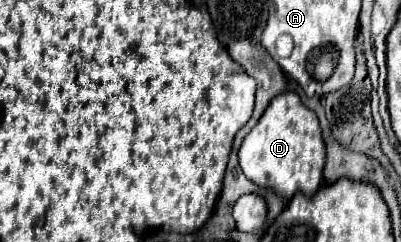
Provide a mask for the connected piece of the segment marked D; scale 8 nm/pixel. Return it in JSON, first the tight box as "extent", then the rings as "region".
{"extent":[238,91,326,199],"region":[[[286,91],[276,95],[276,99],[272,99],[272,103],[266,107],[256,127],[246,135],[238,157],[242,171],[250,181],[272,189],[284,199],[292,199],[296,191],[314,195],[314,191],[320,189],[324,151],[326,149],[316,113],[308,109],[296,93]]]}

